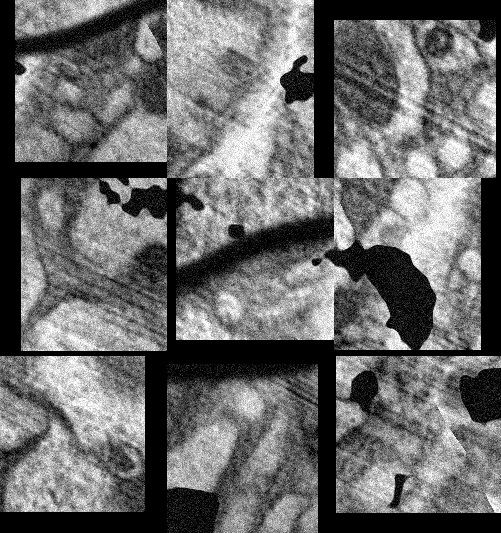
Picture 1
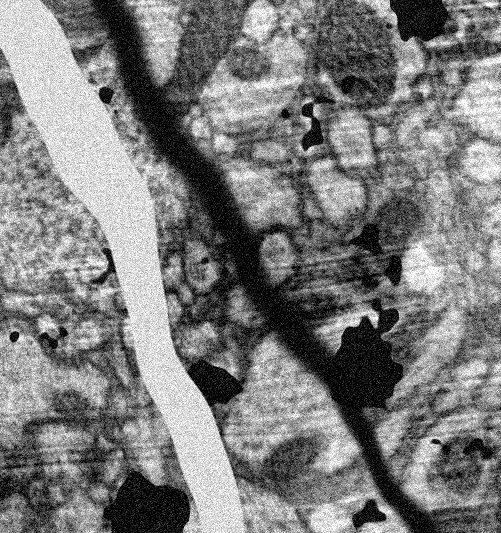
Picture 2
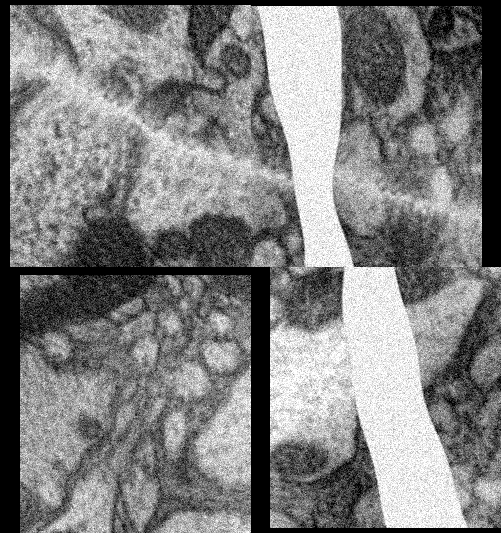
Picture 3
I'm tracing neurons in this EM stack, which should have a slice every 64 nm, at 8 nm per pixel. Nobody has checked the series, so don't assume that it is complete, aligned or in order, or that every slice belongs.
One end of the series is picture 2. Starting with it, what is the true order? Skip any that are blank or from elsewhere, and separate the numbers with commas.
2, 1, 3

